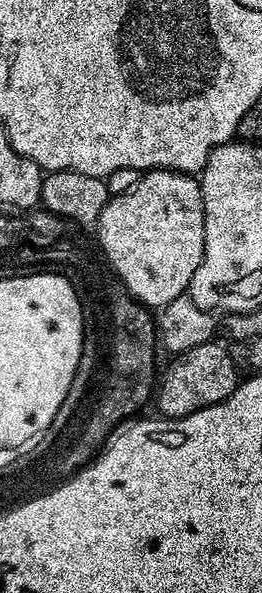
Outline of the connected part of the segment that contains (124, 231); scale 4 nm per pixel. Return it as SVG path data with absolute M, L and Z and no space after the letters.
M156 168L147 171L145 174L139 175L138 185L132 190L128 190L128 194L112 196L107 200L104 210L98 218L96 231L98 231L98 234L96 233L97 247L105 253L105 259L108 262L118 264L120 278L125 278L128 287L134 288L138 302L141 305L149 306L151 309L161 310L164 305L183 295L189 289L192 274L196 274L196 270L202 261L202 255L204 254L204 202L202 201L201 183L193 175L185 172L171 172L169 168Z

